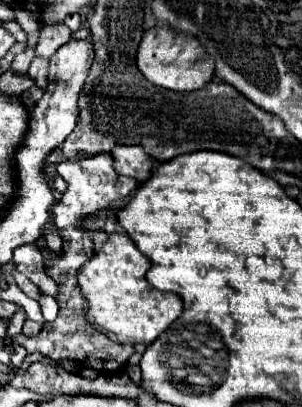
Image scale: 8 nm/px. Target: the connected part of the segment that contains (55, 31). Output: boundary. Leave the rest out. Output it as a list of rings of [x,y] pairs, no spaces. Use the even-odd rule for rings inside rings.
[[[59,23],[59,25],[41,25],[41,37],[35,47],[35,55],[41,59],[51,59],[51,55],[69,41],[71,31]]]

